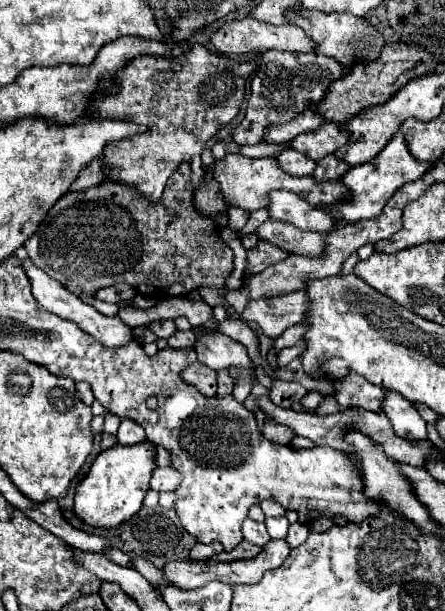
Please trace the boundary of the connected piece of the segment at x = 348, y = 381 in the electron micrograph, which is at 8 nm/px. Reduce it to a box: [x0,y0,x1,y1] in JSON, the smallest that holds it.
[334,375,388,413]

